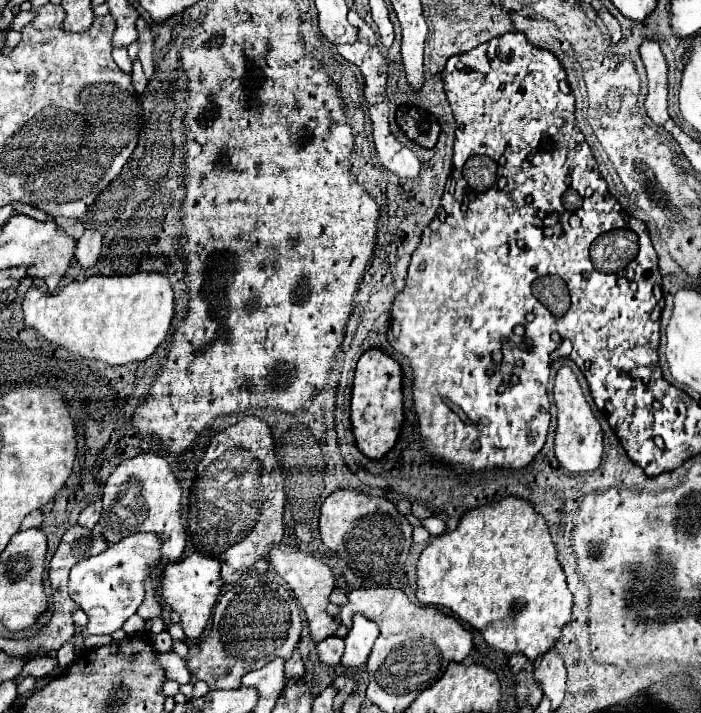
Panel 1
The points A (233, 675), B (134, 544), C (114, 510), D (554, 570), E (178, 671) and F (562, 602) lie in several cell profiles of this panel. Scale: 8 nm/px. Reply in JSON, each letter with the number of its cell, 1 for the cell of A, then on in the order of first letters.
{"A":1,"B":2,"C":3,"D":4,"E":5,"F":4}

